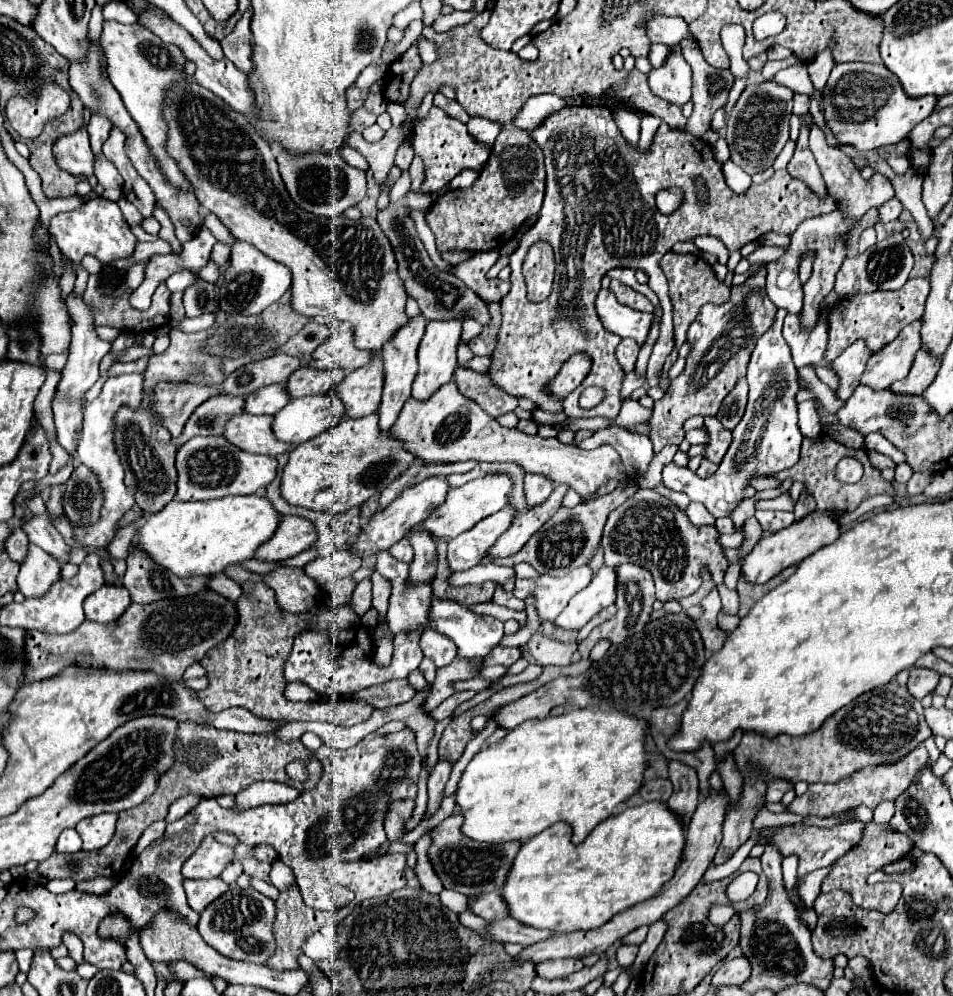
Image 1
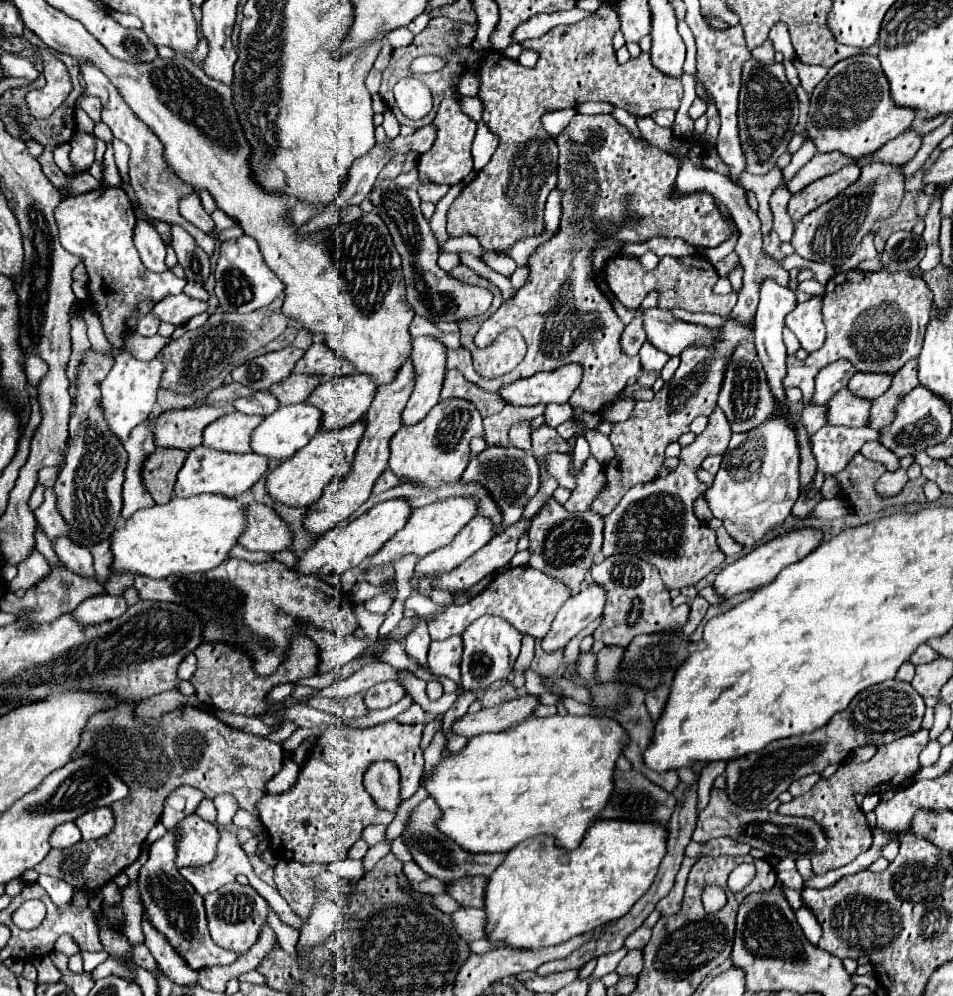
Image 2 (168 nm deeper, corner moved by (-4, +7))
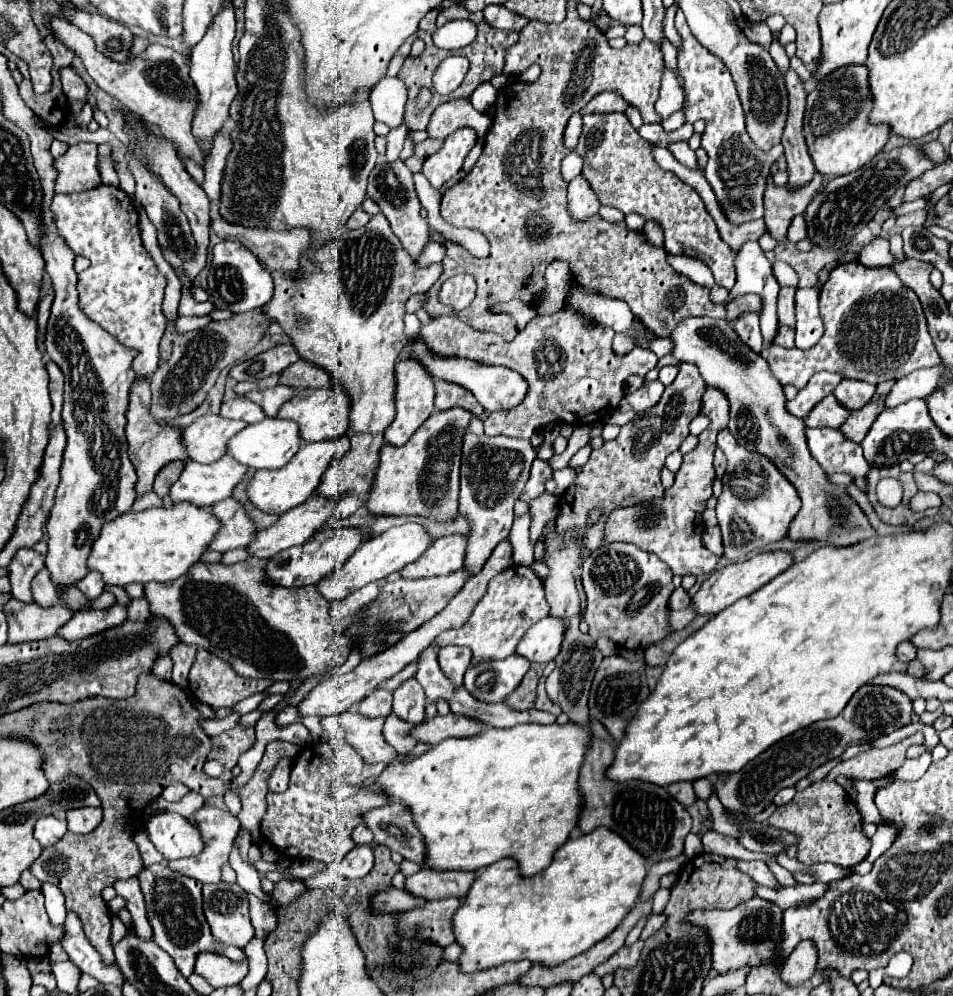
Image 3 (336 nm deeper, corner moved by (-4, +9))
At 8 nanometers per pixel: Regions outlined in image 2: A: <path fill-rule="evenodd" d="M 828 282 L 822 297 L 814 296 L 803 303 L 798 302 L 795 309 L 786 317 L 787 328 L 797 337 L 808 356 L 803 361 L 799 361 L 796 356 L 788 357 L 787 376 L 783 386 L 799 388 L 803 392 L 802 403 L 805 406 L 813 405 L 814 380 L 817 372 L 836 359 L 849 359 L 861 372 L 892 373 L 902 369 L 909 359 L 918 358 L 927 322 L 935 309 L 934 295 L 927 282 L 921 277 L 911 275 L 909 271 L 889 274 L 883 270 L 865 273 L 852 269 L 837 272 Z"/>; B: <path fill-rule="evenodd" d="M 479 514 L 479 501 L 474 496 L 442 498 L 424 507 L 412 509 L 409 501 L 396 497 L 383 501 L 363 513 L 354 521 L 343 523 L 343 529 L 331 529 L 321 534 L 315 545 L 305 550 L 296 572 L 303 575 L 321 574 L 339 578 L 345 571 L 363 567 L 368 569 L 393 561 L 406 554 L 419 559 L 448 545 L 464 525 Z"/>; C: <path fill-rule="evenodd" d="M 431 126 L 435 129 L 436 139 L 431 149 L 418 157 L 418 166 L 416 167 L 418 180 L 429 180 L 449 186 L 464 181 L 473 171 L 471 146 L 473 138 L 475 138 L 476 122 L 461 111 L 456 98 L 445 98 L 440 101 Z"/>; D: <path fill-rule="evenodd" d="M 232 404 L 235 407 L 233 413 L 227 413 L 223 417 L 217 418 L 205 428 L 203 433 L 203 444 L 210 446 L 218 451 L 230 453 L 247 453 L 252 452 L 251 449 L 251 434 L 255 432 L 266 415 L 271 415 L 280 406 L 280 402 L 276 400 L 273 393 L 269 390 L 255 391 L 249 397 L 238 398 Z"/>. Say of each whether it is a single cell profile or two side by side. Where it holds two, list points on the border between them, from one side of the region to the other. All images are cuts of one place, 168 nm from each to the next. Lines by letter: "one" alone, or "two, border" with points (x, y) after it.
A: two, border (822, 297), (821, 314), (825, 327), (825, 339), (818, 349), (808, 354)
B: two, border (414, 510), (406, 523), (363, 566)
C: one
D: two, border (235, 410), (246, 414), (260, 414), (264, 416)

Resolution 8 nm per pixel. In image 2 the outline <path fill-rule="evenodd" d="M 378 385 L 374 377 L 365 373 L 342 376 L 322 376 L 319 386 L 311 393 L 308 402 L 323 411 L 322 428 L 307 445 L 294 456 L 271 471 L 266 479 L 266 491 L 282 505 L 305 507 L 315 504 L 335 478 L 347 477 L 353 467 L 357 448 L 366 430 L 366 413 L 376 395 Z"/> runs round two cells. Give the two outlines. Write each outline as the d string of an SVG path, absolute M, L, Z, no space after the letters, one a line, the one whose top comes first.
M353 372L353 374L342 376L322 376L321 383L314 389L307 401L323 411L322 428L334 430L356 423L361 418L365 419L377 388L374 377L365 373Z
M366 420L347 425L345 427L325 430L319 429L318 433L307 445L294 453L294 456L271 471L266 479L266 491L282 505L290 507L305 507L315 504L323 495L325 489L335 478L343 479L347 477L353 467L357 448L366 430Z

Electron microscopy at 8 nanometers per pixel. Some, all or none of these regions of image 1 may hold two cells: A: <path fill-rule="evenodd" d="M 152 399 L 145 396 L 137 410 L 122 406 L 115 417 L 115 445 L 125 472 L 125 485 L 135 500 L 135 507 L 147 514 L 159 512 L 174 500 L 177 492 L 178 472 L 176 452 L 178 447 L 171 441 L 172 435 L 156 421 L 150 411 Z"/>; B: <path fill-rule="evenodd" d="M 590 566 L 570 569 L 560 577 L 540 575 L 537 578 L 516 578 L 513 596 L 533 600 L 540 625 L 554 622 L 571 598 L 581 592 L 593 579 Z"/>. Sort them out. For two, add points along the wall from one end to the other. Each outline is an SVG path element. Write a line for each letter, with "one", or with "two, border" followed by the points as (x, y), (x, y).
A: one
B: one

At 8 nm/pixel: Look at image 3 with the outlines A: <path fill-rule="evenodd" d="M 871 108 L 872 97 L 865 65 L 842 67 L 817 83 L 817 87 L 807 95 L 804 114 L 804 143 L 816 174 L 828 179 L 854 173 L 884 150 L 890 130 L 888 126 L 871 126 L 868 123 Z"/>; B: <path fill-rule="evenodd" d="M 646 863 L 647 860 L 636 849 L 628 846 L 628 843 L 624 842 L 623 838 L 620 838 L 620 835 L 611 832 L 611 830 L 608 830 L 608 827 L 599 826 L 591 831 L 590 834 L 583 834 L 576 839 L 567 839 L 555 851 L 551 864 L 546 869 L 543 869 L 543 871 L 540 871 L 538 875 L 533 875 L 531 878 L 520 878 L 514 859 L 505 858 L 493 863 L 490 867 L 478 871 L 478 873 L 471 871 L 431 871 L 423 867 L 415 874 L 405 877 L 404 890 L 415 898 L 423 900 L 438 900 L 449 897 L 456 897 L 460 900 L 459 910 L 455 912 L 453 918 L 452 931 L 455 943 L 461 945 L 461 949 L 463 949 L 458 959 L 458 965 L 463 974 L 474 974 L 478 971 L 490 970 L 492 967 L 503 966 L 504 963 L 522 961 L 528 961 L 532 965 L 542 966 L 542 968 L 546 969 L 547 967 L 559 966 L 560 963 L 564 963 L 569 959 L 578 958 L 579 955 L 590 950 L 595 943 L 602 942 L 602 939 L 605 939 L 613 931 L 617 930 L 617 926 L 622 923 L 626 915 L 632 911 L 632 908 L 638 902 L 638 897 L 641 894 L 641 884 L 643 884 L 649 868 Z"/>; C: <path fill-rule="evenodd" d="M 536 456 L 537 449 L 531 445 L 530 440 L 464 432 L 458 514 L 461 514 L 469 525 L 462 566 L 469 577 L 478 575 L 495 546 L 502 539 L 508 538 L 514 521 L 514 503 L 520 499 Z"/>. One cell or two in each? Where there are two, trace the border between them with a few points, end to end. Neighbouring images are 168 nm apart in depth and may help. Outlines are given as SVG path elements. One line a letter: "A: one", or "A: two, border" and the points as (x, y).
A: one
B: two, border (477, 873), (469, 887), (462, 900)
C: one

